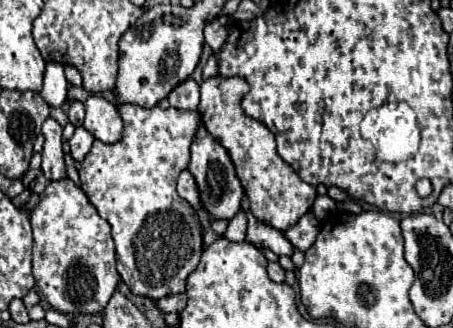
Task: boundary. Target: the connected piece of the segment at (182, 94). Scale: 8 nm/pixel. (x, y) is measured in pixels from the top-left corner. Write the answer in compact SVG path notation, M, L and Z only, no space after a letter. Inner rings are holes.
M189 78L171 90L167 100L171 106L175 106L179 110L197 110L197 106L199 106L199 84Z

